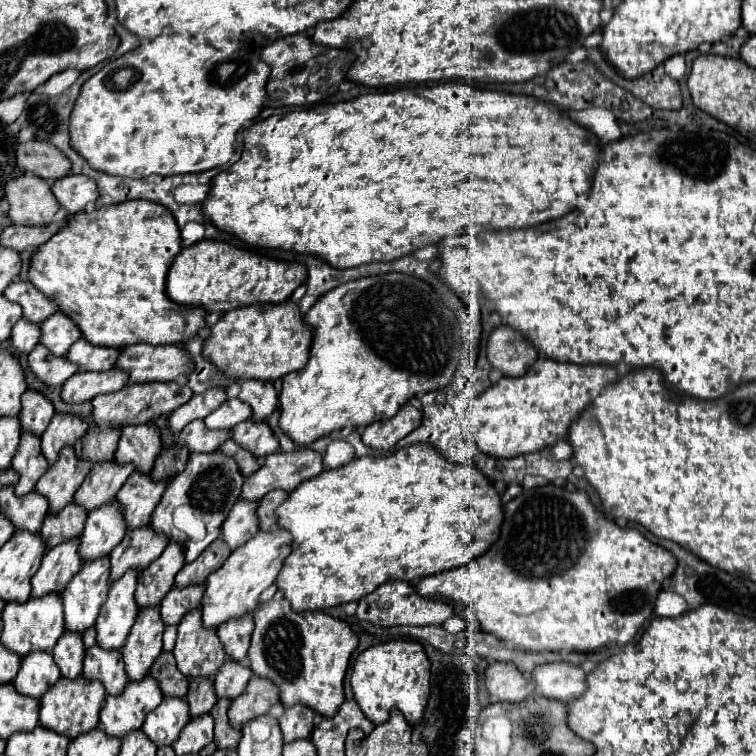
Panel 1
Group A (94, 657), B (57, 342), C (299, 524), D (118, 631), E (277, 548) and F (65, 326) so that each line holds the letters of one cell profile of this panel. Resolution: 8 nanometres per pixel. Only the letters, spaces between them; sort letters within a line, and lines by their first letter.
A
B F
C
D
E

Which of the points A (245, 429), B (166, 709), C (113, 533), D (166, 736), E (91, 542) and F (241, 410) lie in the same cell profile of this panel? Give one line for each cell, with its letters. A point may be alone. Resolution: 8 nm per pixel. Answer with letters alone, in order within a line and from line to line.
A
B D
C E
F

